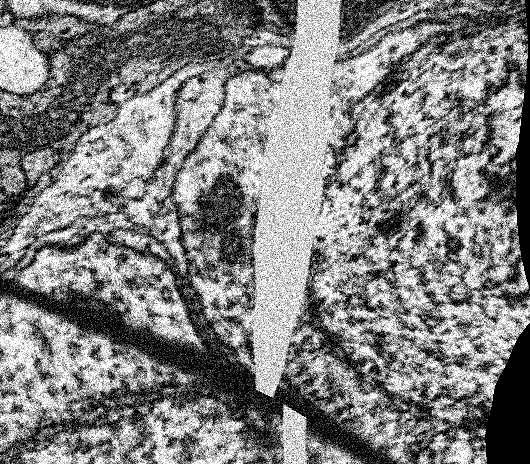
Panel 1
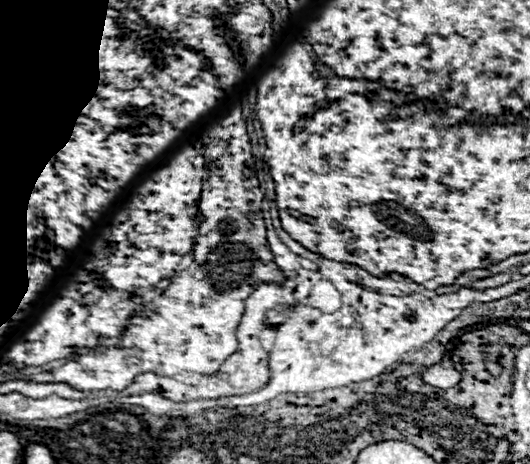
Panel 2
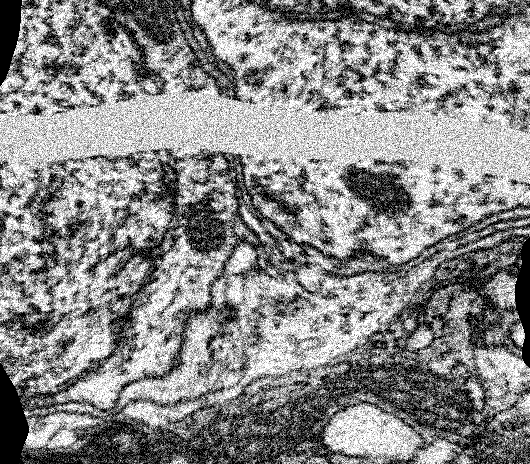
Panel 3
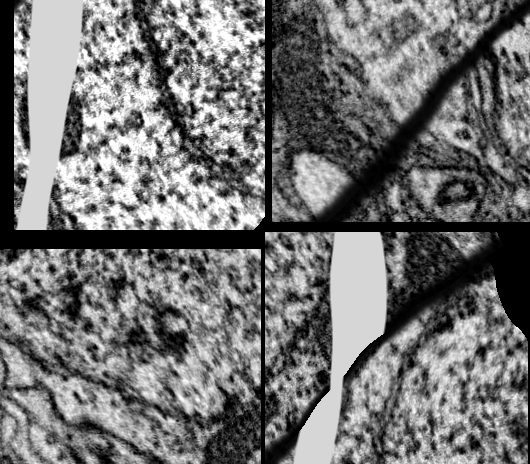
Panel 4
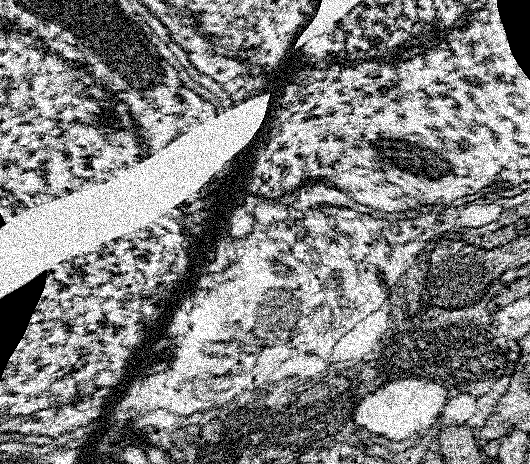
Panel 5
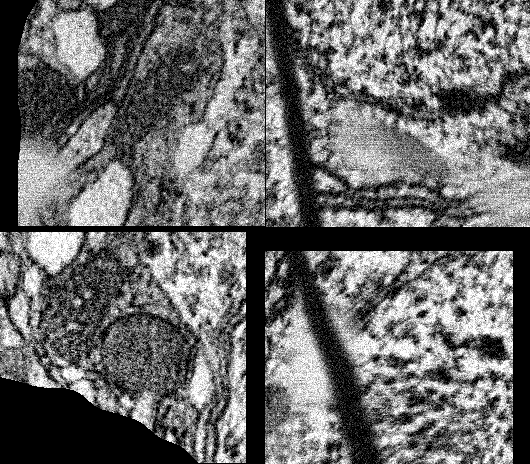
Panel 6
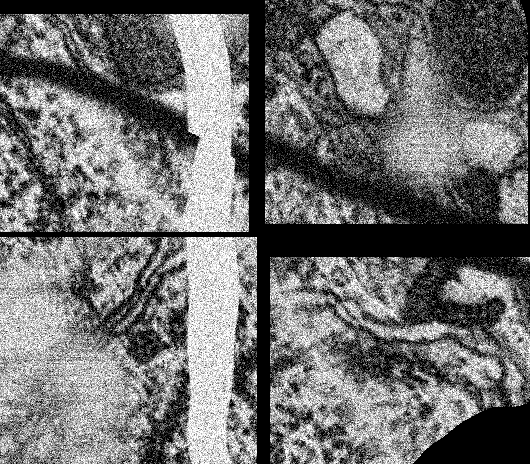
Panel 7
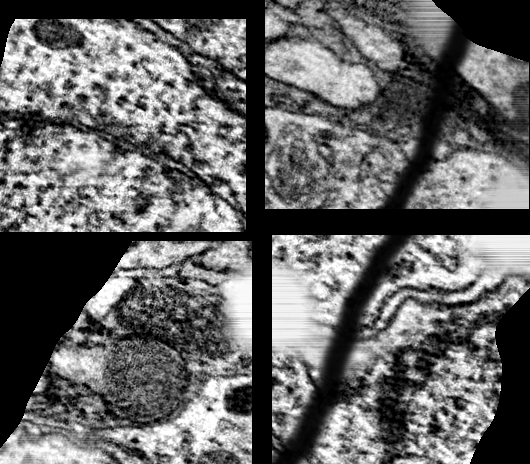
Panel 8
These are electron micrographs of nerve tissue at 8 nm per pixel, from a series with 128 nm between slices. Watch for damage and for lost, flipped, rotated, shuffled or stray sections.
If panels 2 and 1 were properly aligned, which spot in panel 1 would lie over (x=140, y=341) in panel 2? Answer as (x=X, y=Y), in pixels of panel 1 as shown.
(x=338, y=122)

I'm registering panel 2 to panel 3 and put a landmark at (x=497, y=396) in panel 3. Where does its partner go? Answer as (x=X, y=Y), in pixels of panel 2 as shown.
(x=529, y=442)

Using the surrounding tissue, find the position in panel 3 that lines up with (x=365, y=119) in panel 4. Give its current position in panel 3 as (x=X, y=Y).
(x=306, y=386)

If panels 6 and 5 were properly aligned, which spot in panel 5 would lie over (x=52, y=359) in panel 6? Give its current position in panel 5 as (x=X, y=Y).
(x=512, y=353)

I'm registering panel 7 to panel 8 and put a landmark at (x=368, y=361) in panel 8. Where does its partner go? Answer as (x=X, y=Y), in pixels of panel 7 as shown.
(x=280, y=357)

